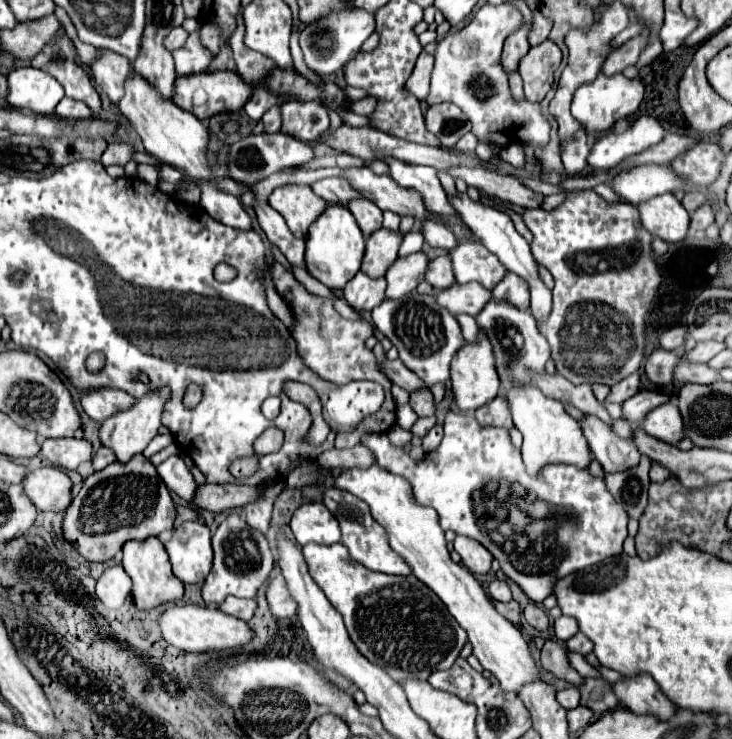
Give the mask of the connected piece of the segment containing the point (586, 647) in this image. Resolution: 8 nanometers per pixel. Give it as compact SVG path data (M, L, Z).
M577 632L573 638L569 638L569 640L565 642L565 646L567 646L567 650L579 652L579 654L583 654L583 656L587 656L587 654L593 652L593 642L591 642L585 634L581 634L581 632Z

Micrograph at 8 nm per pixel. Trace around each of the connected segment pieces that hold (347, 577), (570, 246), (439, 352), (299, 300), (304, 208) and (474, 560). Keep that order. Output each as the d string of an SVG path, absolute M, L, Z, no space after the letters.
M341 542L331 546L303 546L303 558L317 586L341 612L357 650L375 666L385 668L393 680L427 680L431 672L447 670L459 658L467 642L465 630L453 622L453 616L445 610L437 594L413 574L389 576L371 572L355 562Z
M575 190L567 194L567 202L559 208L549 212L541 208L525 210L523 219L533 233L531 250L535 260L549 268L555 278L553 302L565 302L565 306L553 306L549 324L539 324L541 334L551 346L551 358L557 364L557 372L573 384L599 382L607 386L637 372L645 348L643 318L661 284L659 270L651 258L653 236L641 226L639 210L623 200L607 202L593 190Z
M411 292L405 298L383 300L373 308L373 324L399 350L399 360L427 382L427 386L449 380L449 362L465 340L455 316L451 316L447 308L439 306L435 296Z
M273 262L271 264L271 280L279 292L281 298L285 298L289 302L289 306L293 308L293 338L297 342L297 350L299 350L299 356L303 358L303 362L313 370L317 372L321 378L327 378L329 382L335 382L335 384L347 384L347 382L353 382L353 380L373 380L373 382L379 382L383 388L385 388L385 402L381 406L381 412L365 418L363 426L367 426L367 430L361 432L361 436L357 436L359 430L355 430L353 434L337 434L337 440L335 440L335 448L353 448L357 444L361 444L361 438L363 434L381 434L381 432L389 432L393 426L395 426L395 402L393 402L393 396L391 396L391 380L385 378L379 368L377 368L377 362L375 362L375 356L371 350L365 348L365 340L359 338L361 334L359 332L327 332L327 326L373 326L371 322L367 322L365 318L359 318L359 320L347 320L343 318L335 306L333 306L333 298L321 298L321 296L315 296L311 292L305 290L305 286L301 282L295 280L295 276L279 262Z
M307 184L277 186L269 196L269 204L279 210L289 230L297 238L305 238L309 224L313 224L315 218L327 208L327 202L319 198Z
M455 538L455 550L461 556L461 562L467 570L471 570L473 574L487 574L491 570L491 562L493 556L489 550L485 550L485 546L481 546L479 542L473 542L471 538Z

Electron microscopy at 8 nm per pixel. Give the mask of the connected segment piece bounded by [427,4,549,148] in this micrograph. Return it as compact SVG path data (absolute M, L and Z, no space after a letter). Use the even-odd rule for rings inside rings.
M485 4L471 22L455 34L447 34L435 52L435 68L431 76L431 92L427 104L453 102L471 120L471 132L493 146L509 142L533 142L541 146L549 140L549 122L539 110L539 104L515 104L509 92L507 76L501 66L503 42L523 24L523 14L513 4Z

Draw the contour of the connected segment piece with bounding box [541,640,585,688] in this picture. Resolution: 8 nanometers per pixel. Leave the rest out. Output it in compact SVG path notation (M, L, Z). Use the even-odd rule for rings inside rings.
M551 640L545 642L545 646L543 646L543 650L541 650L541 666L543 666L547 672L551 672L553 676L557 676L557 678L561 678L561 680L567 680L569 684L573 684L573 686L577 686L577 688L585 682L585 678L581 678L581 676L569 666L569 662L567 662L567 652L565 652L565 648L563 648L561 644L557 644L557 642L551 642Z

